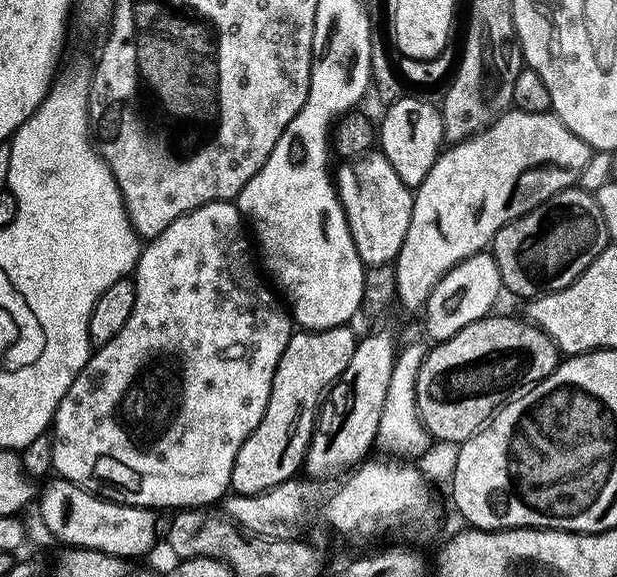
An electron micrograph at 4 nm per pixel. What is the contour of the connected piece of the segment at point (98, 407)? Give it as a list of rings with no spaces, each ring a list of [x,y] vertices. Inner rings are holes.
[[[212,201],[175,219],[158,237],[152,238],[142,248],[141,258],[137,260],[135,276],[132,278],[135,287],[135,307],[131,307],[131,316],[127,318],[127,323],[123,323],[123,331],[119,331],[119,335],[115,335],[111,343],[96,346],[90,352],[89,362],[83,367],[83,371],[77,373],[75,383],[71,383],[67,395],[63,395],[63,399],[57,404],[51,436],[52,468],[58,478],[81,486],[88,493],[98,493],[108,501],[117,501],[120,505],[138,505],[141,509],[154,511],[213,507],[216,506],[217,500],[218,504],[230,492],[235,455],[239,455],[239,447],[243,447],[247,435],[251,435],[251,431],[259,427],[259,419],[263,419],[267,411],[267,399],[271,399],[271,383],[275,379],[279,359],[295,332],[294,322],[286,306],[272,288],[269,290],[265,286],[266,278],[264,276],[261,278],[257,274],[256,264],[258,265],[258,262],[255,260],[250,238],[247,236],[246,222],[233,201]]]

